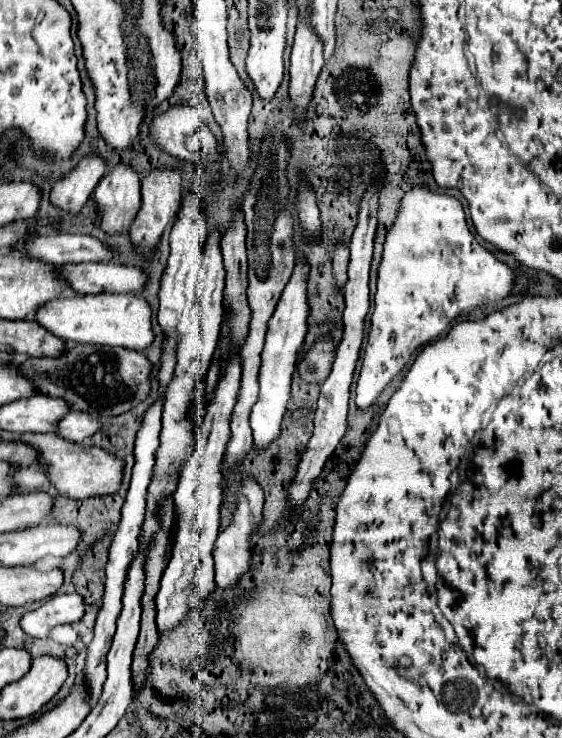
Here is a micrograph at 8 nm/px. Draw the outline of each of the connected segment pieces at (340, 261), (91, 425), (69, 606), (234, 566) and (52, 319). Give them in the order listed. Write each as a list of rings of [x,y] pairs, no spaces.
[[[337,246],[335,254],[333,254],[333,268],[335,268],[335,282],[337,282],[339,288],[345,286],[347,264],[349,264],[349,248],[347,246]]]
[[[81,410],[69,412],[69,416],[65,416],[65,420],[61,420],[59,424],[59,436],[65,436],[65,440],[73,442],[87,442],[87,438],[93,438],[99,430],[101,422]]]
[[[55,594],[37,610],[21,618],[21,628],[33,638],[47,638],[51,628],[71,624],[85,616],[85,598],[81,594]]]
[[[243,480],[241,496],[237,500],[237,510],[233,514],[233,522],[229,528],[219,532],[217,538],[217,548],[215,548],[215,586],[221,590],[231,590],[239,584],[241,576],[251,572],[251,562],[253,562],[253,544],[251,544],[251,534],[255,526],[259,526],[263,520],[263,490],[251,480]]]
[[[133,294],[61,296],[51,304],[43,304],[37,310],[37,316],[33,316],[33,320],[37,320],[43,328],[63,338],[65,342],[121,346],[121,348],[145,352],[155,340],[155,332],[151,326],[151,306],[143,296],[133,296]]]

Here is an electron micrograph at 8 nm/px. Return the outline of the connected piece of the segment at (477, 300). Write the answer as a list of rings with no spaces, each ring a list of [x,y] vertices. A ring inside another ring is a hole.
[[[425,188],[411,190],[399,212],[393,228],[389,230],[389,236],[385,240],[383,260],[379,266],[379,278],[377,278],[377,292],[375,292],[375,310],[371,316],[371,330],[365,346],[363,356],[363,368],[357,382],[357,406],[367,408],[373,404],[377,394],[385,388],[385,384],[403,370],[403,366],[411,360],[413,352],[427,342],[433,342],[439,338],[451,322],[465,310],[477,308],[485,302],[495,302],[505,298],[513,288],[513,272],[507,264],[499,262],[489,250],[485,250],[469,232],[463,206],[459,200],[445,196],[445,194],[433,194]]]

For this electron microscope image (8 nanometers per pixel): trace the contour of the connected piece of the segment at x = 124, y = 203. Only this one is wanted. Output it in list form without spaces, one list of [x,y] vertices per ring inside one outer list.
[[[123,162],[117,164],[99,180],[93,196],[101,208],[99,226],[111,234],[123,232],[141,204],[139,172]]]

